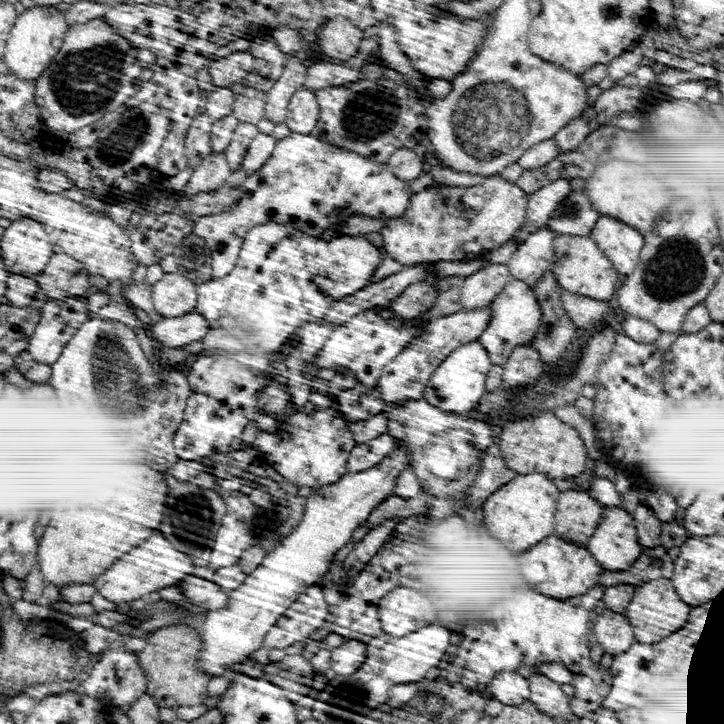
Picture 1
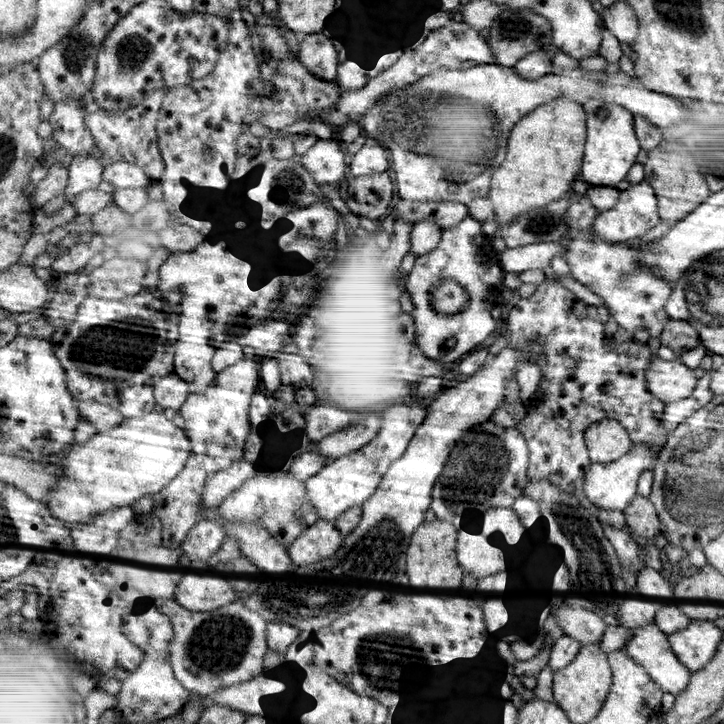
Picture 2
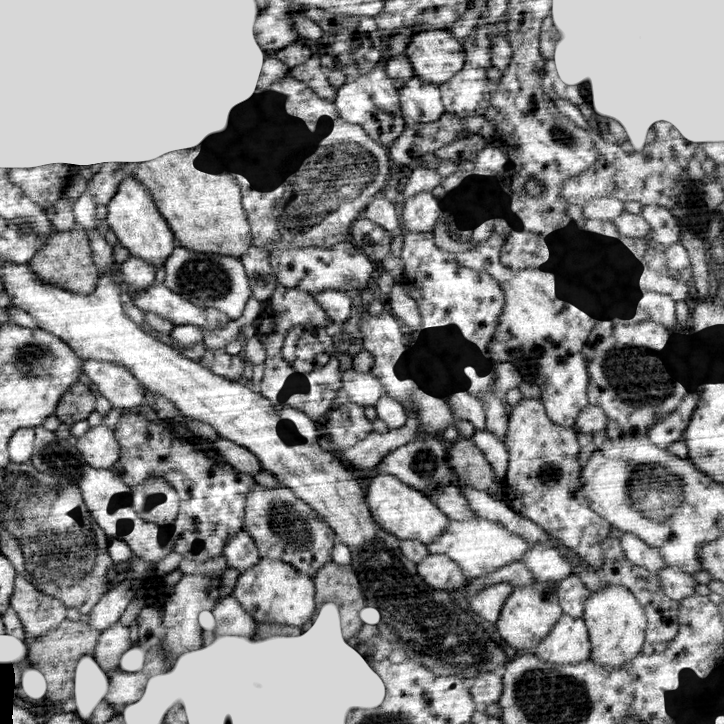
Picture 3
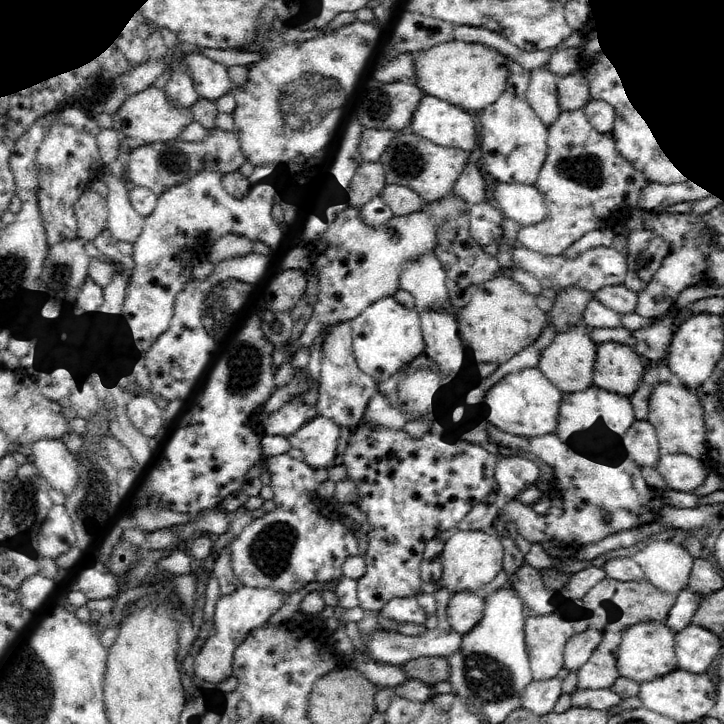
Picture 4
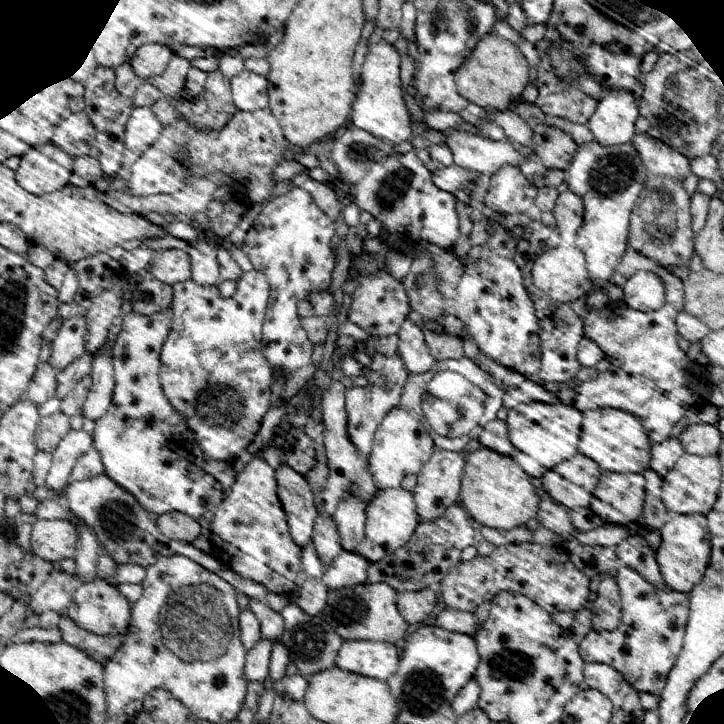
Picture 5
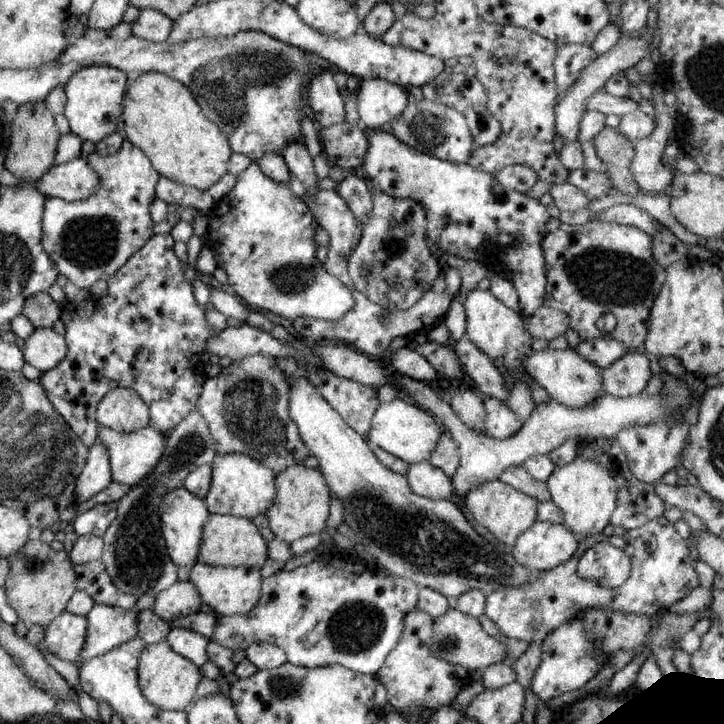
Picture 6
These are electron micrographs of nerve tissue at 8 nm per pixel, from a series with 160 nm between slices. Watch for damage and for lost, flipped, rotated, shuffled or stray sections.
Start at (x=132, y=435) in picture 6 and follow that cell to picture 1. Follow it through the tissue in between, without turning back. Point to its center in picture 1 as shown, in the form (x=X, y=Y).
(x=344, y=703)

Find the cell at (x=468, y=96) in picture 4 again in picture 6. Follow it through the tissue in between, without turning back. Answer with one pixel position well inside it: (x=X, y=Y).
(x=586, y=492)

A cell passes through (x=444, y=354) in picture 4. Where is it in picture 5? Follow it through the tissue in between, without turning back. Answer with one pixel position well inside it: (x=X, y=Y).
(x=439, y=488)

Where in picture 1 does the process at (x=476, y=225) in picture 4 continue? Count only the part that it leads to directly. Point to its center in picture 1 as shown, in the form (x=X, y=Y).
(x=639, y=426)

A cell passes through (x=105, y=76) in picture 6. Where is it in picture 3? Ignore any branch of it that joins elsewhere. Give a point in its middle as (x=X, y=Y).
(x=133, y=216)

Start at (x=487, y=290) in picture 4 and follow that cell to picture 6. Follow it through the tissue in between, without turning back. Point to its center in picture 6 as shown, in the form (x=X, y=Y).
(x=303, y=501)

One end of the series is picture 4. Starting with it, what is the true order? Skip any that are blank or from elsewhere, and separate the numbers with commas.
4, 5, 1, 3, 2, 6

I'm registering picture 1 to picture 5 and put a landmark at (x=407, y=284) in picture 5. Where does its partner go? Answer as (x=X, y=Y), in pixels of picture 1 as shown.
(x=325, y=480)

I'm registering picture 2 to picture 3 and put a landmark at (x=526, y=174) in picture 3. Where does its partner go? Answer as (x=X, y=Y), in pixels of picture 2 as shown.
(x=215, y=138)

